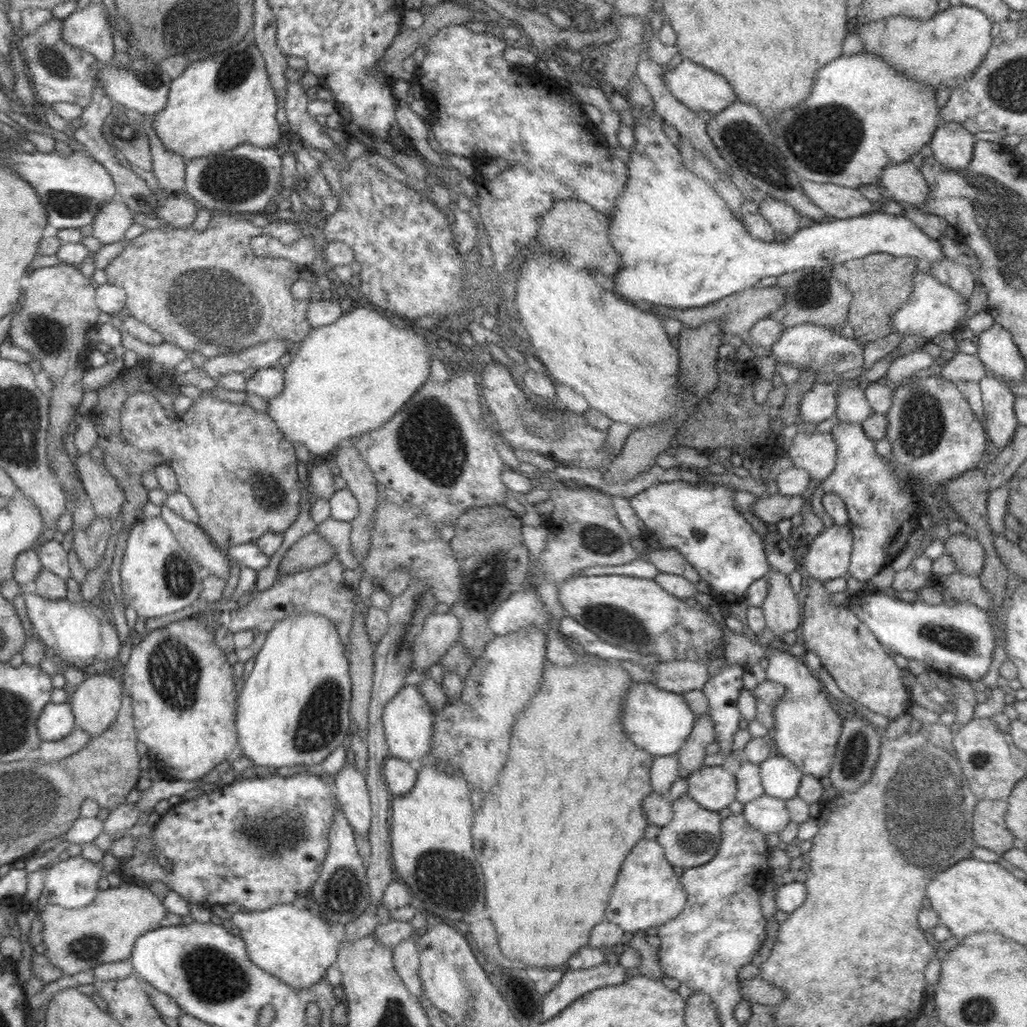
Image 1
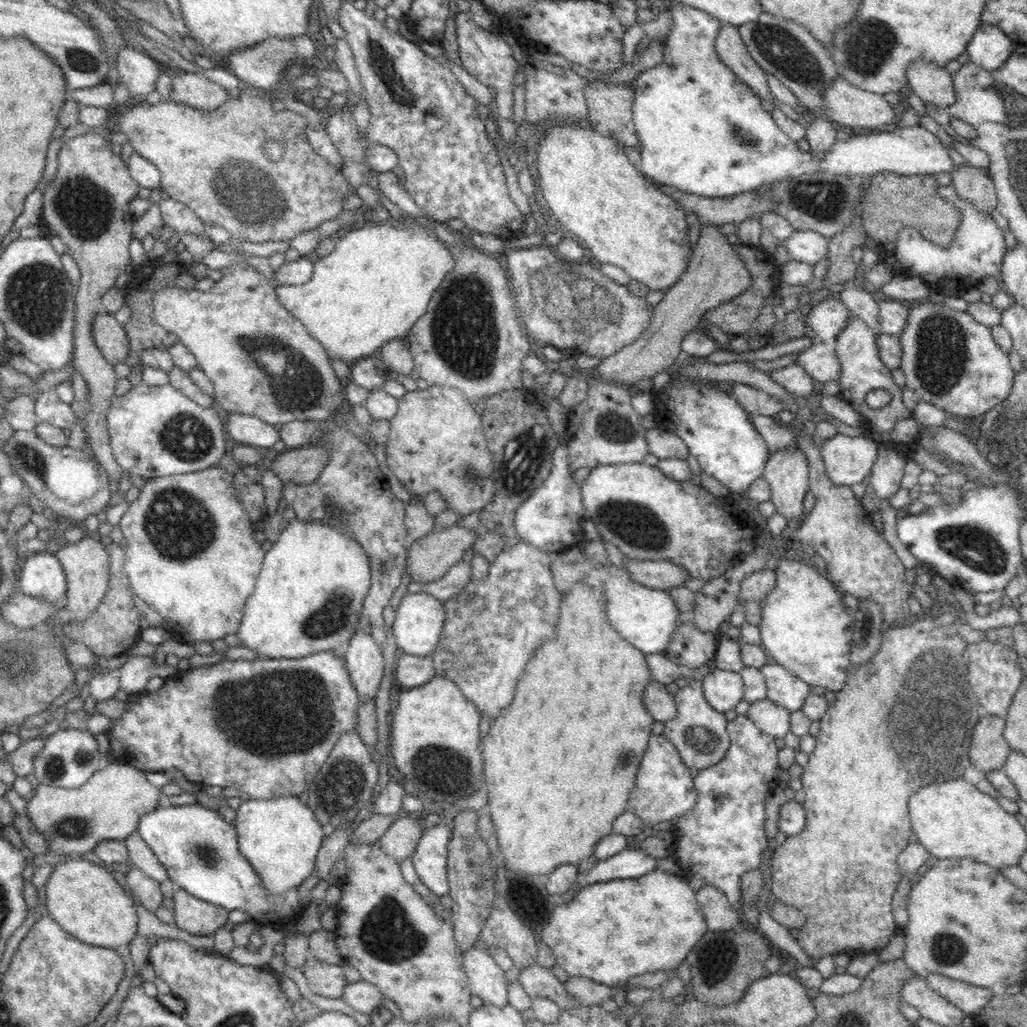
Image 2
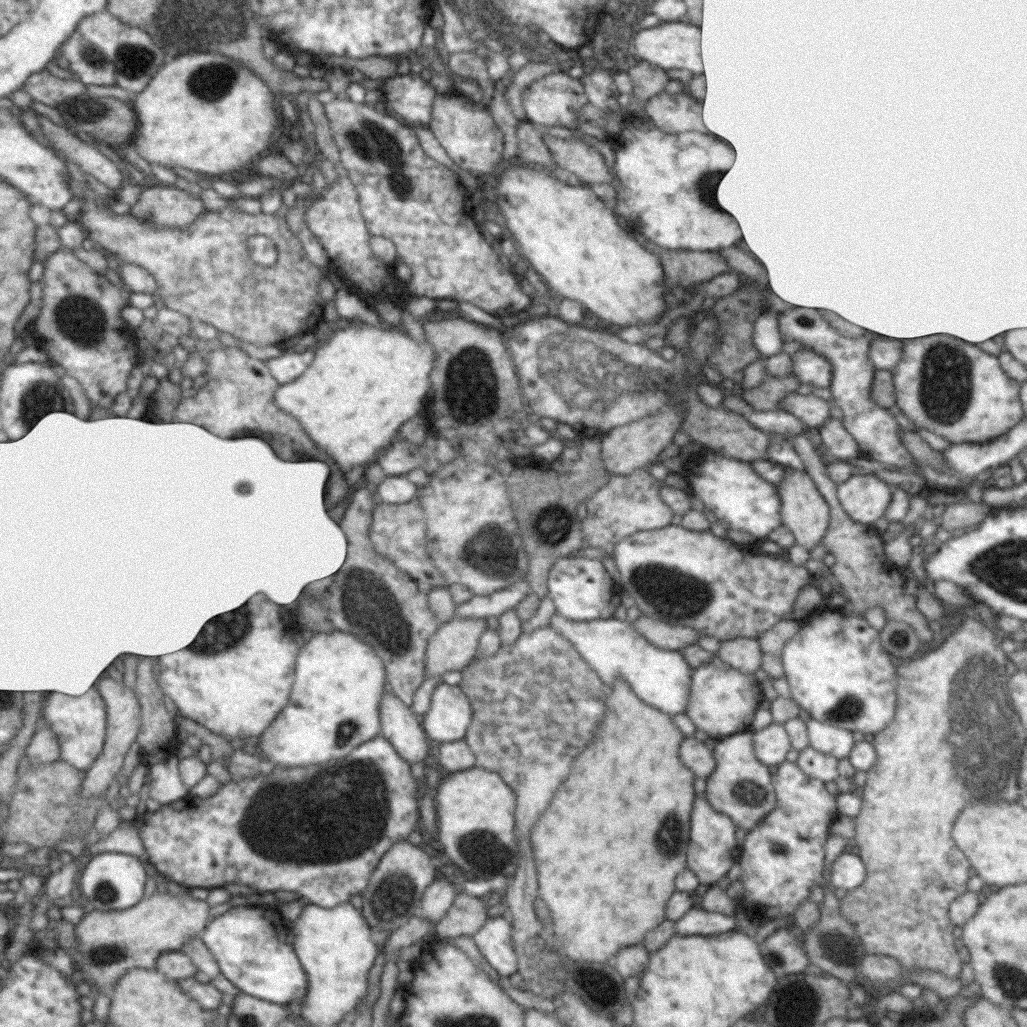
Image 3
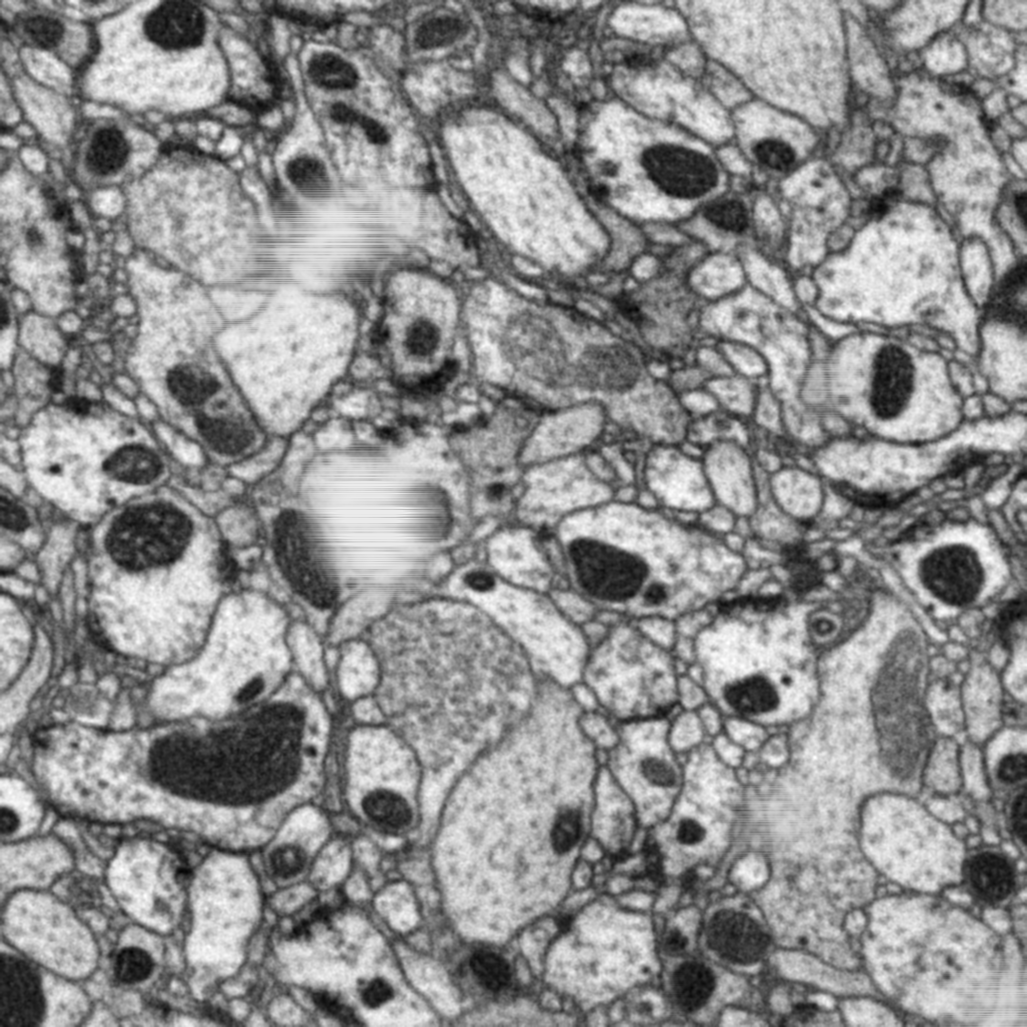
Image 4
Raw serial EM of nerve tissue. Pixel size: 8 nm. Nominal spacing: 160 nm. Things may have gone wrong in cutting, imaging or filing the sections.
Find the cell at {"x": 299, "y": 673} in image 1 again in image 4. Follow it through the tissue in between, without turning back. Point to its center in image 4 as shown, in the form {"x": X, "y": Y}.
{"x": 245, "y": 660}

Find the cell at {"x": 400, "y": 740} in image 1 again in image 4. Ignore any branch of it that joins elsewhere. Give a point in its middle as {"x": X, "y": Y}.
{"x": 358, "y": 671}

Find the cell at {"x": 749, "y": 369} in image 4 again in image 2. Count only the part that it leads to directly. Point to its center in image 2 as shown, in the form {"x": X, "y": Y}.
{"x": 827, "y": 319}

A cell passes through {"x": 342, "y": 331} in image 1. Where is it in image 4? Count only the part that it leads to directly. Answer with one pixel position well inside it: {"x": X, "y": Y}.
{"x": 287, "y": 359}

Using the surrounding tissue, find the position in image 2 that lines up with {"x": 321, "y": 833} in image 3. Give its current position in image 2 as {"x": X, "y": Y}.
{"x": 269, "y": 734}

